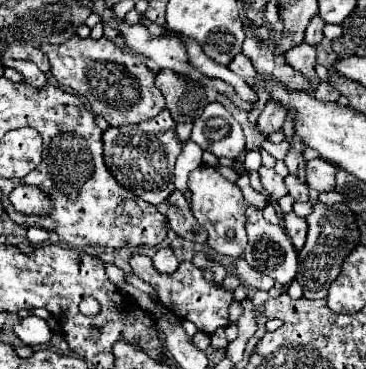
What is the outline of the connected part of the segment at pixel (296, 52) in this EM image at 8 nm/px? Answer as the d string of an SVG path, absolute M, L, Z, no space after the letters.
M305 41L297 47L293 47L289 51L289 55L285 55L285 61L289 67L293 67L295 71L299 71L303 77L307 77L311 89L309 89L309 95L315 93L317 85L319 85L319 79L315 75L315 47L307 45Z

